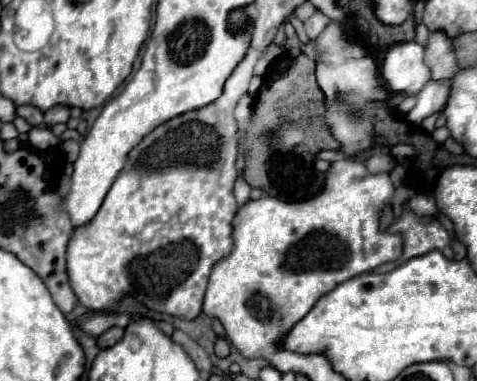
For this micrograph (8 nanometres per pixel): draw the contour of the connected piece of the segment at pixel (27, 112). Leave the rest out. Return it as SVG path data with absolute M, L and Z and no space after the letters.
M30 104L20 106L16 114L22 116L22 118L26 118L32 126L40 126L40 122L42 122L42 118L44 118L44 112L42 112L40 108L36 108L36 106L30 106Z

